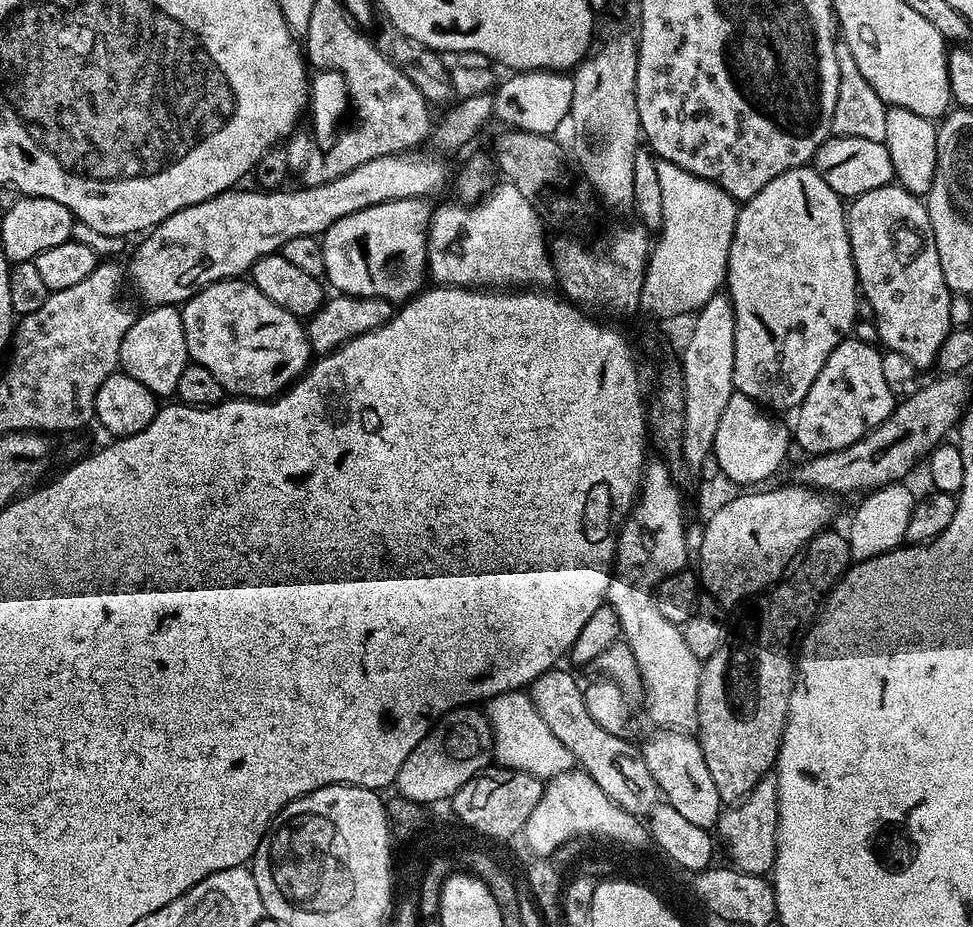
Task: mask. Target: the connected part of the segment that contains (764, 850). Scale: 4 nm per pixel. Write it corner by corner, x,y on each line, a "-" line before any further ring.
775,775
763,776
749,796
738,804
725,807
715,824
718,840
728,851
731,867
750,875
771,873
776,861
776,835
778,834
778,782

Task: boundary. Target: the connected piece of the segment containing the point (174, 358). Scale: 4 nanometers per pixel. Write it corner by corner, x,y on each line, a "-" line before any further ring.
158,304
144,311
148,312
141,311
130,330
126,330
126,338
122,338
119,367
130,378
134,378
134,382
142,382
142,386
146,386
146,390
158,398
171,397
182,370
186,370
190,363
184,318
181,309
171,304

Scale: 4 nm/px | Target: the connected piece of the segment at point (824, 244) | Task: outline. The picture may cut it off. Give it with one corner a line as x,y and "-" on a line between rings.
805,166
792,168
789,172
778,174
774,182
766,182
754,198
743,201
736,213
736,225
730,242
730,254
728,255
728,275
726,277
726,291
734,306
734,386
736,391
746,394
750,399
768,410
776,408
789,408
795,410
806,398
814,378
818,378
818,370
826,366
826,358
834,351
843,340
852,336
852,328
855,326
858,313
856,313
856,296
858,300
858,281
856,267
852,261
852,247
848,241
848,221
846,208
841,196
816,173
815,167

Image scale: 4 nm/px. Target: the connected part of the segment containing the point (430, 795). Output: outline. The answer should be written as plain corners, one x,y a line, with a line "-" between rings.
476,706
453,708
436,721
428,736
410,750
410,758
402,762
394,785
399,795
423,806
447,801
470,778
493,763
492,727
487,715
478,709

